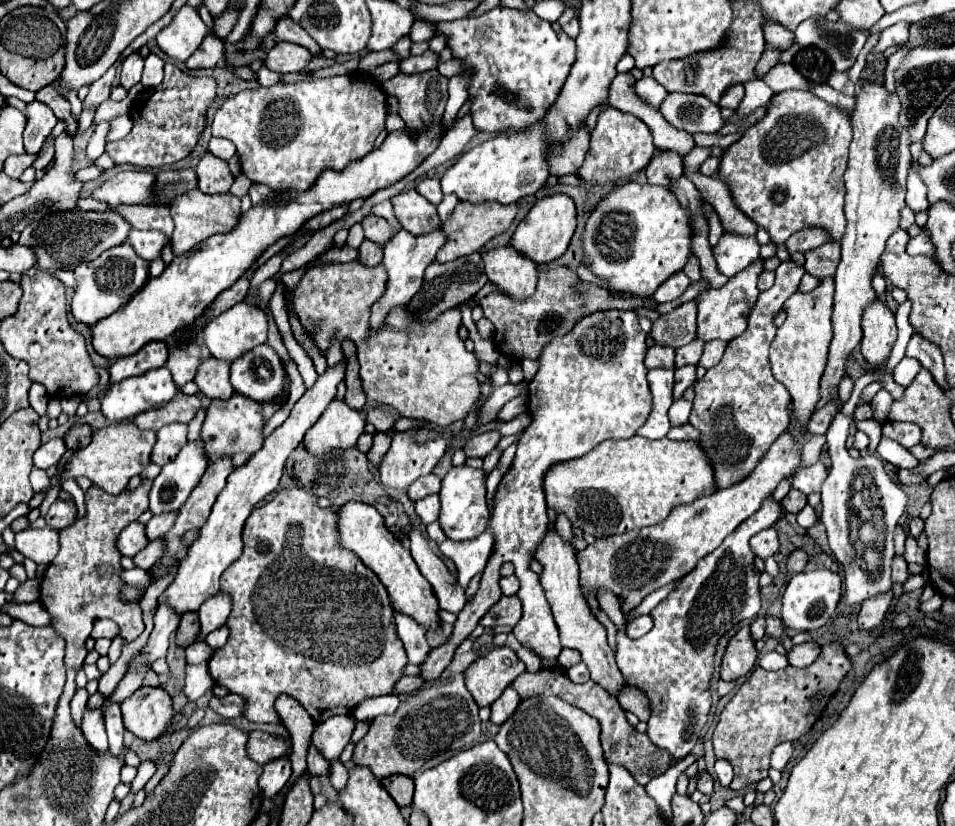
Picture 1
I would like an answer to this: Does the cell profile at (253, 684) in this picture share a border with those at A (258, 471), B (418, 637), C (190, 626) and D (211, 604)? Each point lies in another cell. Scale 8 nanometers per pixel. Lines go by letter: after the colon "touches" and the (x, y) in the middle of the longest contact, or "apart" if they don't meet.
A: touches (241, 551)
B: touches (399, 637)
C: apart
D: touches (231, 605)

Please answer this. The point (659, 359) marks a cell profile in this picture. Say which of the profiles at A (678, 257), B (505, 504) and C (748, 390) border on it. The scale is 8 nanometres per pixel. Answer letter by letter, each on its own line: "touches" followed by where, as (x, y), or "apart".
A: apart
B: touches (644, 360)
C: apart

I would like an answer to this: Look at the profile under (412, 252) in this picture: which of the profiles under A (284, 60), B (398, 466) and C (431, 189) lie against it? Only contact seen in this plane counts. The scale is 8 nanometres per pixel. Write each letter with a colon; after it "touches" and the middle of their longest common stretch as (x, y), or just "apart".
A: apart
B: apart
C: apart

